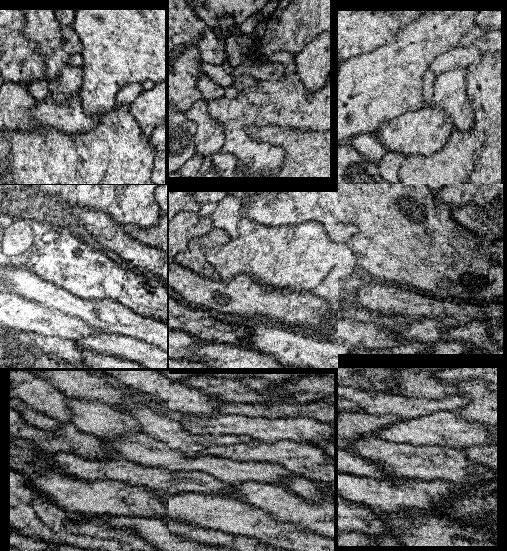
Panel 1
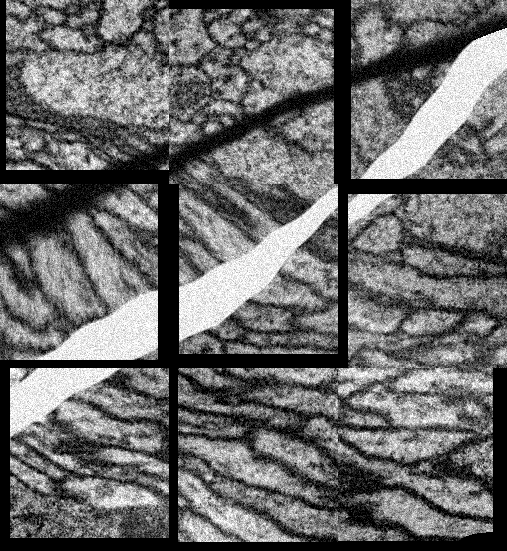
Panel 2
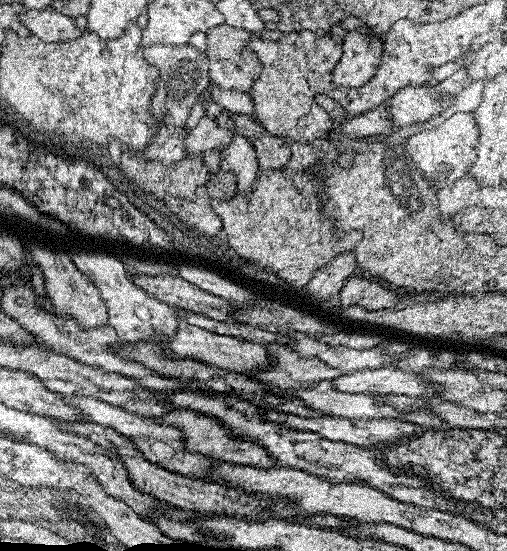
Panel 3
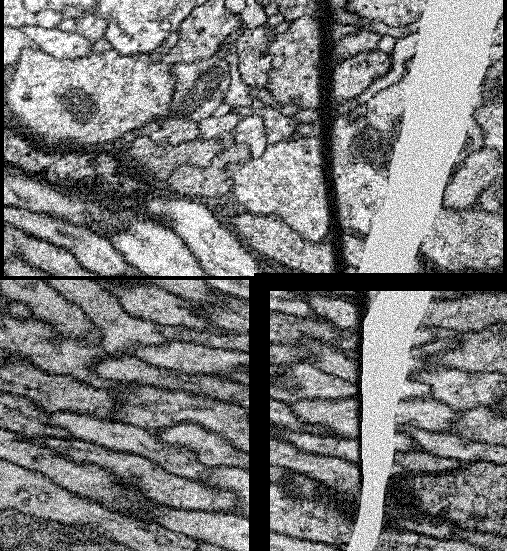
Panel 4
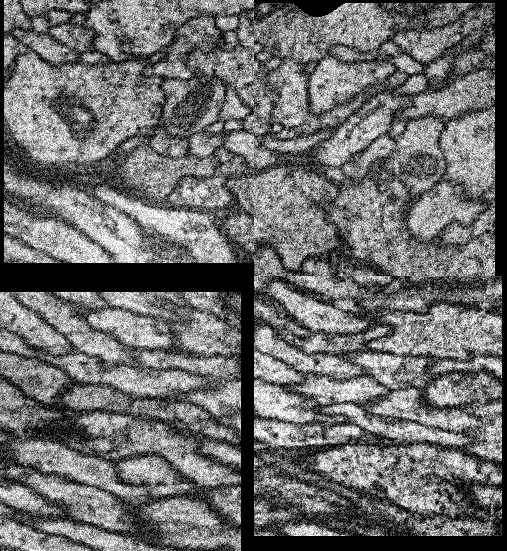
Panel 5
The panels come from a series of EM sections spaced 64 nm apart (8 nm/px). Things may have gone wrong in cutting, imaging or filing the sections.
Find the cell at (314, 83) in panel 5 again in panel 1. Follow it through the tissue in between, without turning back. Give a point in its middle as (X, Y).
(313, 65)

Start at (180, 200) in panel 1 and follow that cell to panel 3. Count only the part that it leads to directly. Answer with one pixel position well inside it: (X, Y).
(169, 146)

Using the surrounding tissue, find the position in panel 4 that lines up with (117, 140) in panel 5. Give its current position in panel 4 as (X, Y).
(119, 128)

